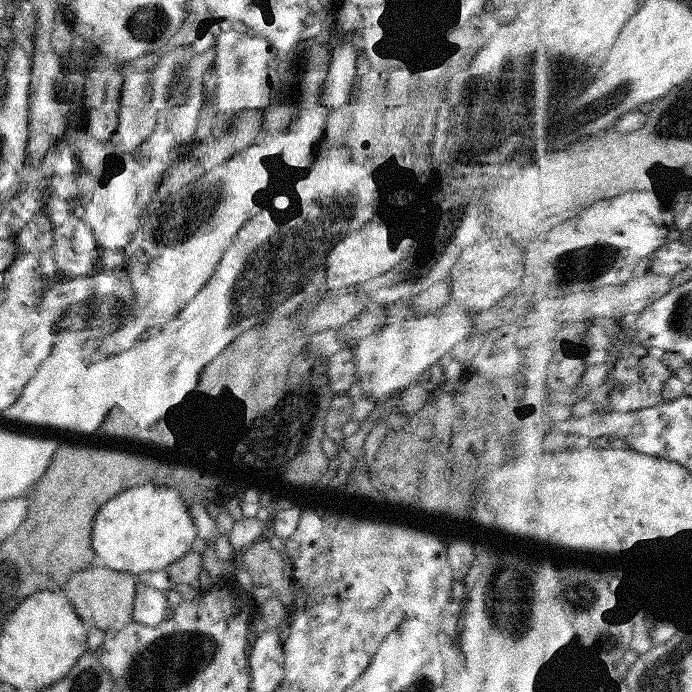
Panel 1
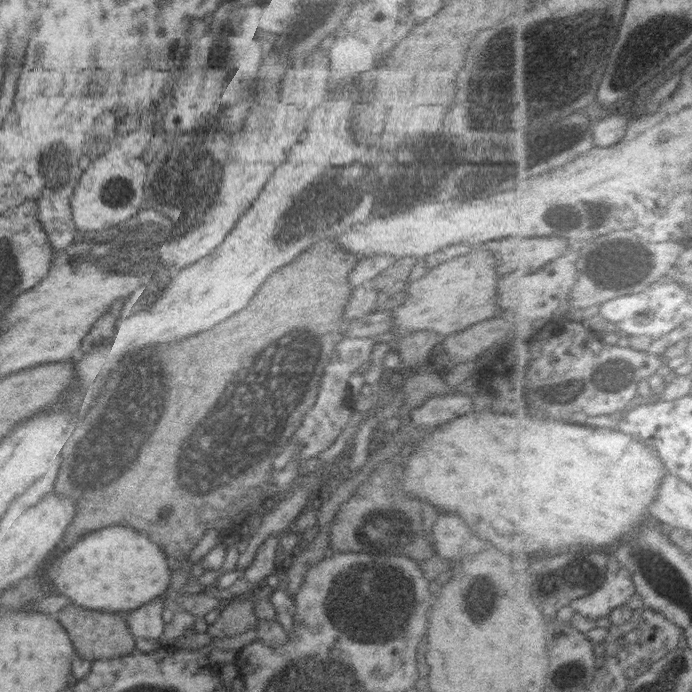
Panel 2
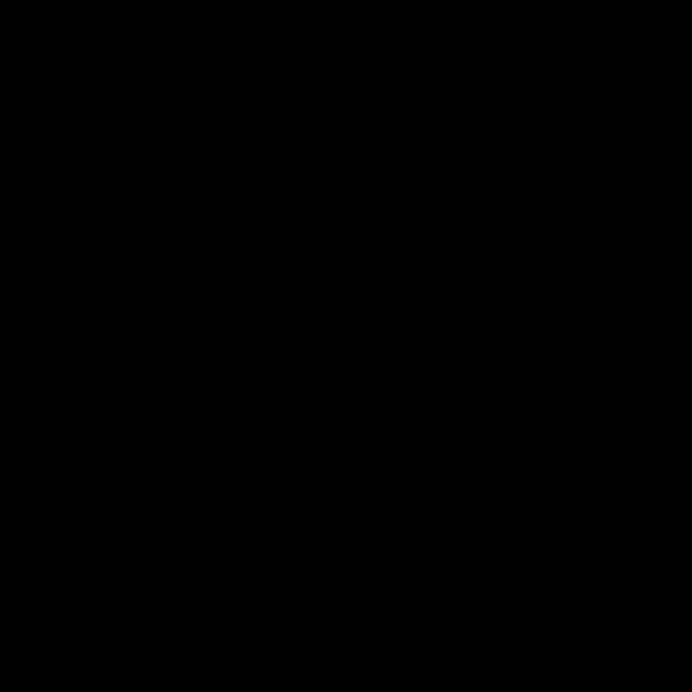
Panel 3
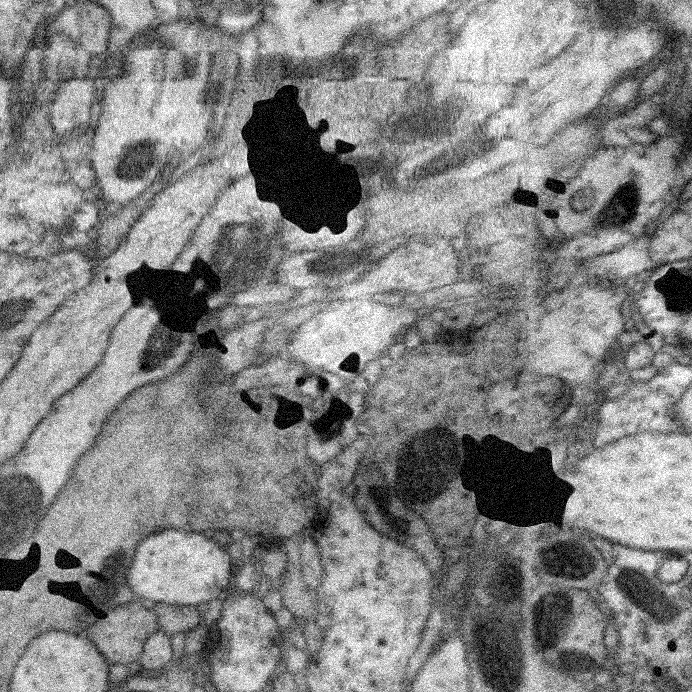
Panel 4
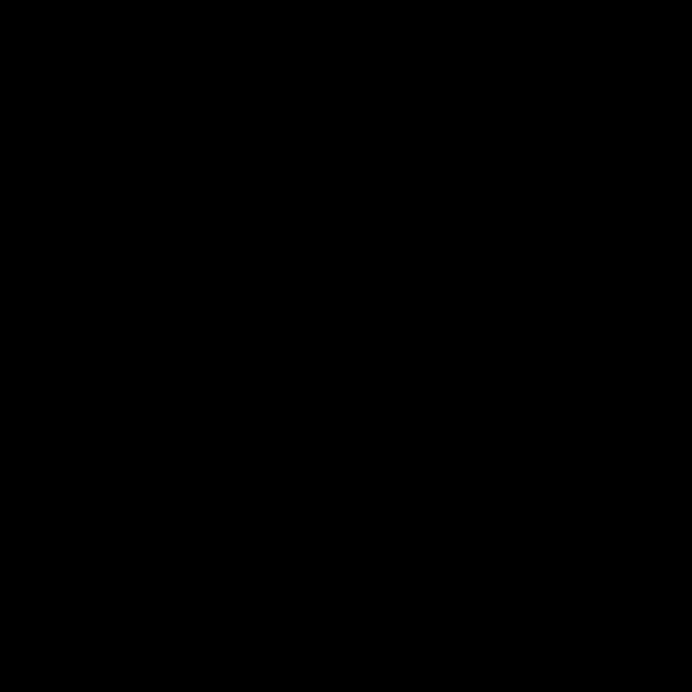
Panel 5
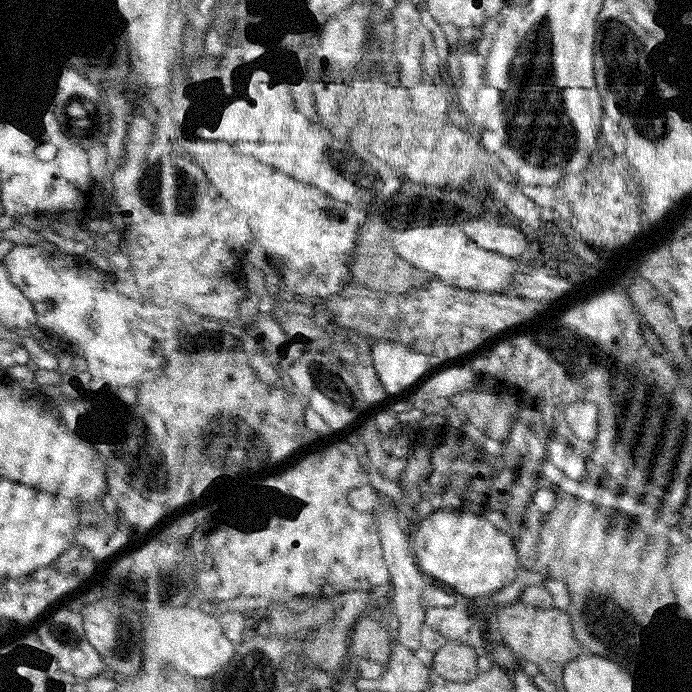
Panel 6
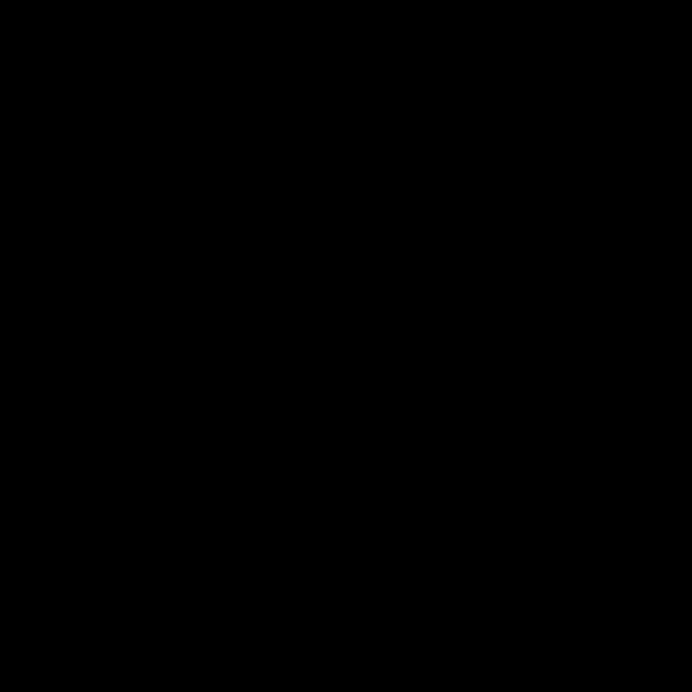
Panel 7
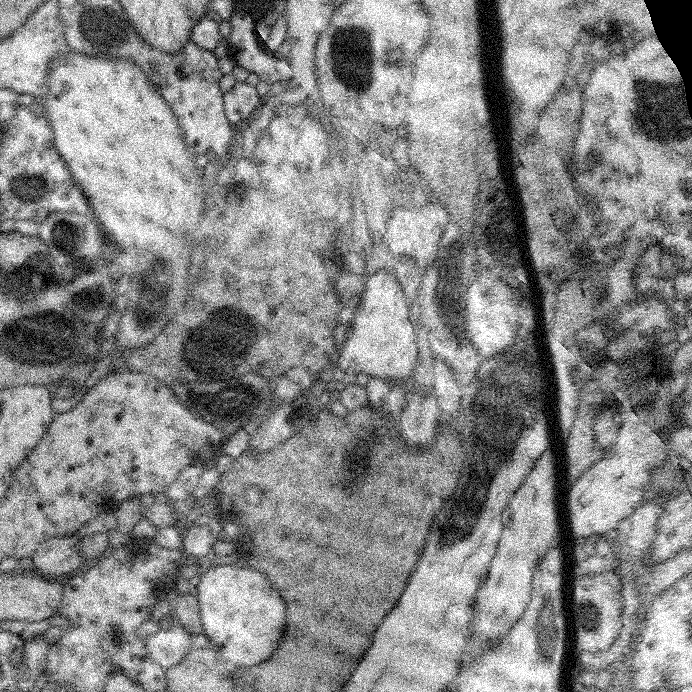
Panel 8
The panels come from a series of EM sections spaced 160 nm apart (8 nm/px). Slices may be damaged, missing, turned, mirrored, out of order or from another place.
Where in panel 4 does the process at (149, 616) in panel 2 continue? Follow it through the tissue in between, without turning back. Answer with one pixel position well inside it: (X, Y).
(156, 652)

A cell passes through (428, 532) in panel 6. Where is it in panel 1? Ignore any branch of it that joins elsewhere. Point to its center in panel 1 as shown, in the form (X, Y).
(141, 530)

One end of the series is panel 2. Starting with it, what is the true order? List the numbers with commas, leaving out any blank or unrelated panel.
2, 1, 8, 4, 6

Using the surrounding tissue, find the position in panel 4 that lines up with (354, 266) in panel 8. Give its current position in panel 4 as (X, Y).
(439, 327)

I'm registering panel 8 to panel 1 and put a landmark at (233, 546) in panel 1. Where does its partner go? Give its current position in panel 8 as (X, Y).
(190, 549)

